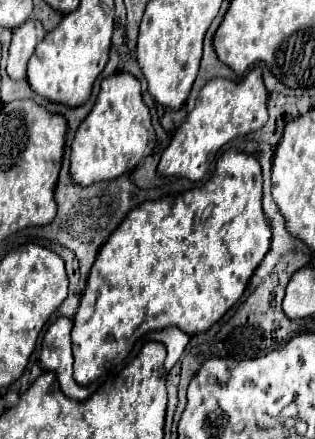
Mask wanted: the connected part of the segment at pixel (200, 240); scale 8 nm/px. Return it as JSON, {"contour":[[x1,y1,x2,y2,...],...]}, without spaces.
{"contour":[[226,152,220,156,216,172,204,186,170,200,150,200,136,206,100,248,100,256,87,278,86,292,72,328,74,380,80,386,90,384,114,364,122,362,134,342,150,330,176,326,194,336,216,324,244,294,250,276,270,250,270,224,264,218,260,200,262,170,258,160,244,152]]}

